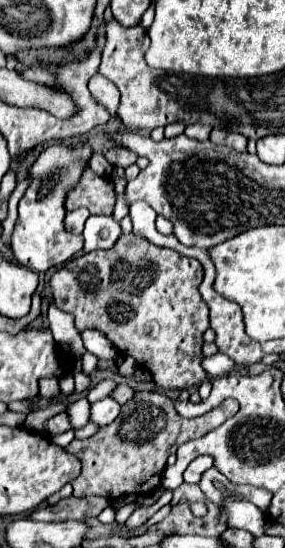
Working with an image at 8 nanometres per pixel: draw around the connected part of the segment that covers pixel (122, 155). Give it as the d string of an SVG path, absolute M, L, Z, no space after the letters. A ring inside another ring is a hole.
M120 145L110 147L104 157L106 157L114 167L122 167L122 169L130 167L130 165L136 163L136 159L138 159L138 155L134 155L130 149L124 149L124 147L120 147Z

